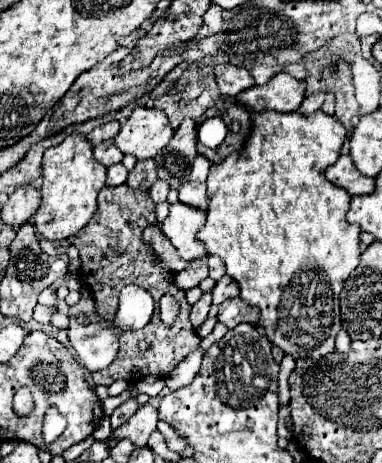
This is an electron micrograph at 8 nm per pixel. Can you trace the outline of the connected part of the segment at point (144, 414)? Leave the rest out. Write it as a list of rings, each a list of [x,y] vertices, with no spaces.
[[[144,404],[136,410],[136,414],[128,422],[124,422],[120,428],[110,432],[110,436],[106,438],[106,444],[110,446],[110,442],[114,440],[128,438],[134,442],[134,446],[144,446],[148,442],[148,436],[156,430],[156,422],[158,422],[156,408],[150,404]]]

